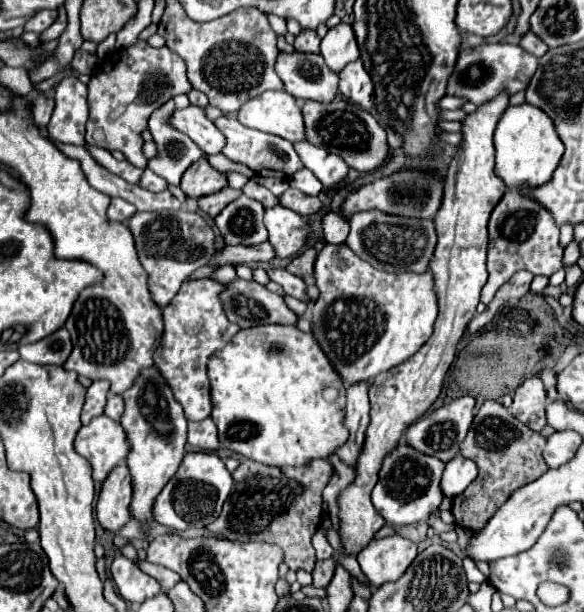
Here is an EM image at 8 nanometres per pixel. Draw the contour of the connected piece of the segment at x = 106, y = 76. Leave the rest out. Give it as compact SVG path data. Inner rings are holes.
M147 41L111 51L89 81L89 121L85 135L87 145L103 147L107 151L121 151L129 163L145 169L147 159L141 151L141 131L147 127L151 113L159 109L163 101L169 101L177 95L187 95L193 89L189 79L181 79L179 83L165 83L165 79L175 79L175 73L181 71L181 63L185 69L185 61L181 61L177 53L167 47L149 47ZM133 79L155 79L157 83L147 83L147 87L131 87L129 81Z

